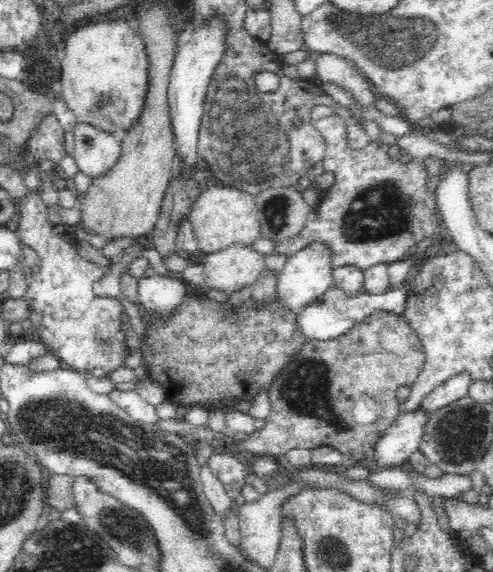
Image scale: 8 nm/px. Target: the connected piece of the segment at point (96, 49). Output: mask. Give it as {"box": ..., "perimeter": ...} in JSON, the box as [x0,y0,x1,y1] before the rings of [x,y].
{"box":[60,18,149,134],"perimeter":[[[126,18],[122,20],[108,20],[108,22],[98,22],[98,24],[88,24],[88,26],[80,26],[76,32],[72,32],[70,36],[64,38],[64,53],[60,57],[61,61],[61,76],[60,81],[62,84],[61,98],[65,100],[68,108],[73,112],[77,118],[78,123],[86,123],[93,127],[99,128],[100,130],[114,134],[116,130],[130,130],[136,122],[140,119],[140,114],[144,110],[144,104],[146,104],[146,96],[148,94],[148,82],[149,82],[149,60],[148,53],[146,52],[146,45],[144,44],[143,38],[138,36],[138,32],[134,32],[126,22]]]}

